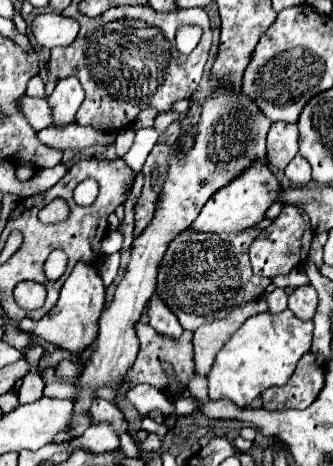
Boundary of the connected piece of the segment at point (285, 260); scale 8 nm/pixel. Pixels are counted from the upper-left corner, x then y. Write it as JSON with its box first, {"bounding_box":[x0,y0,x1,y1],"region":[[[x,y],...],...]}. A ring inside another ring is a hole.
{"bounding_box":[249,207,315,279],"region":[[[285,207],[281,211],[281,215],[277,217],[277,221],[273,225],[269,225],[251,243],[249,257],[251,257],[251,267],[253,267],[255,275],[263,275],[263,277],[271,279],[271,277],[277,277],[277,275],[287,275],[291,269],[303,265],[309,257],[313,235],[315,233],[311,229],[307,213],[301,207]]]}

